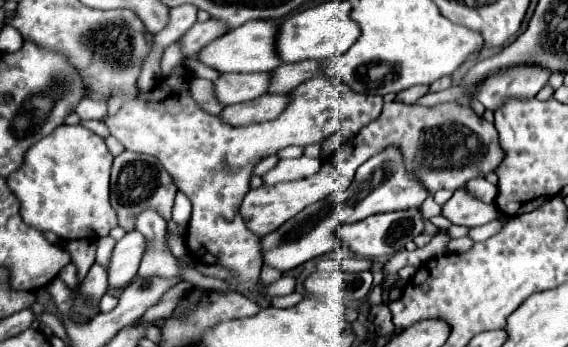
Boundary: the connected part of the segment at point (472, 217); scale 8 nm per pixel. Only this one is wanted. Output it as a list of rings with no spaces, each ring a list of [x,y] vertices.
[[[460,187],[454,191],[450,201],[442,207],[442,215],[448,217],[454,225],[476,227],[498,219],[502,213],[496,205],[486,205],[476,195],[472,195],[466,187]]]

